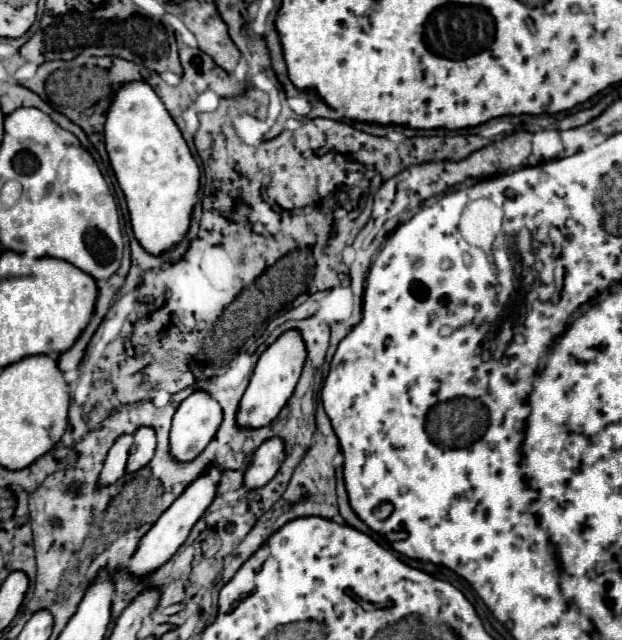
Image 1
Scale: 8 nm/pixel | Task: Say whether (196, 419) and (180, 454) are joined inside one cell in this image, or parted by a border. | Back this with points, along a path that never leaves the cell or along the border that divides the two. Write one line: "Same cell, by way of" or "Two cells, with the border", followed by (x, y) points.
Same cell, by way of (187, 437)

